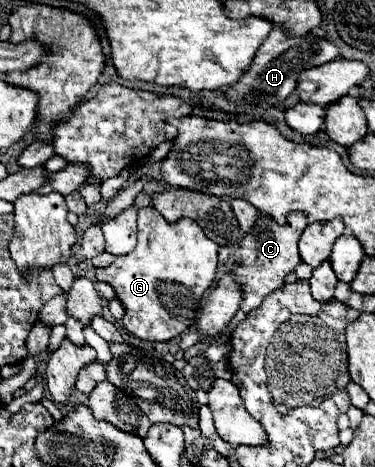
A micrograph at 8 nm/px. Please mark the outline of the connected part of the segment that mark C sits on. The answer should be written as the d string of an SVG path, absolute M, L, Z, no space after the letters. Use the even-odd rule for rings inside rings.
M293 212L287 216L287 224L279 226L271 216L259 216L255 220L255 226L247 232L247 236L239 242L237 254L233 256L231 270L237 274L241 290L243 290L243 300L241 300L241 310L251 312L253 308L259 308L265 296L275 292L277 288L283 286L283 280L289 272L295 270L295 266L301 262L297 242L303 230L307 228L309 220L301 212Z

